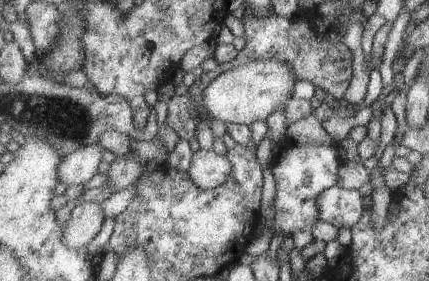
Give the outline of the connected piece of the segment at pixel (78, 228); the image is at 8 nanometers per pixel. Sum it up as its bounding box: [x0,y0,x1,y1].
[63,203,105,249]

